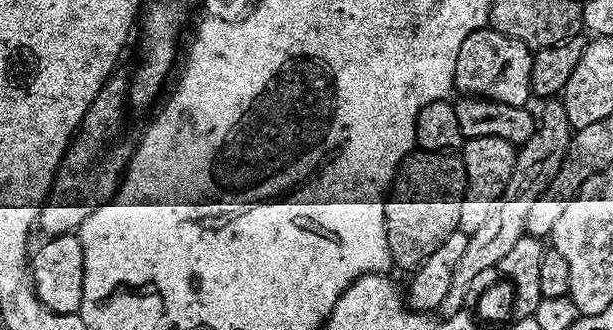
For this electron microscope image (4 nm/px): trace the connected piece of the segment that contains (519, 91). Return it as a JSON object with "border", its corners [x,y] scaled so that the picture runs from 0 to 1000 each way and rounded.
{"border":[[[798,79],[777,91],[757,115],[750,164],[744,176],[741,261],[762,291],[788,291],[793,303],[829,309],[829,321],[860,324],[868,303],[868,188],[871,158],[855,127],[829,103],[816,103]]]}

